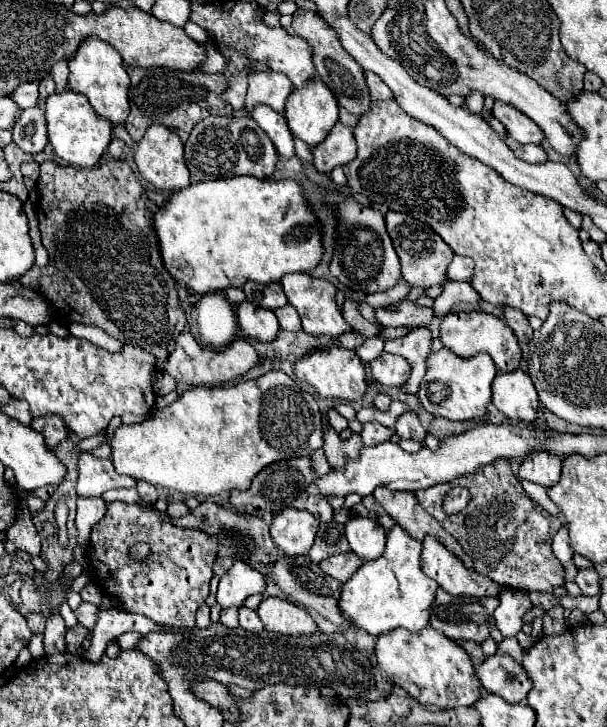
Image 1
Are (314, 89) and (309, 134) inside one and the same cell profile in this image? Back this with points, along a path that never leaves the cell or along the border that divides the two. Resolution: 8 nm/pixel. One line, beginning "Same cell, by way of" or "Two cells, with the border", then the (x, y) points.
Same cell, by way of (313, 131)

